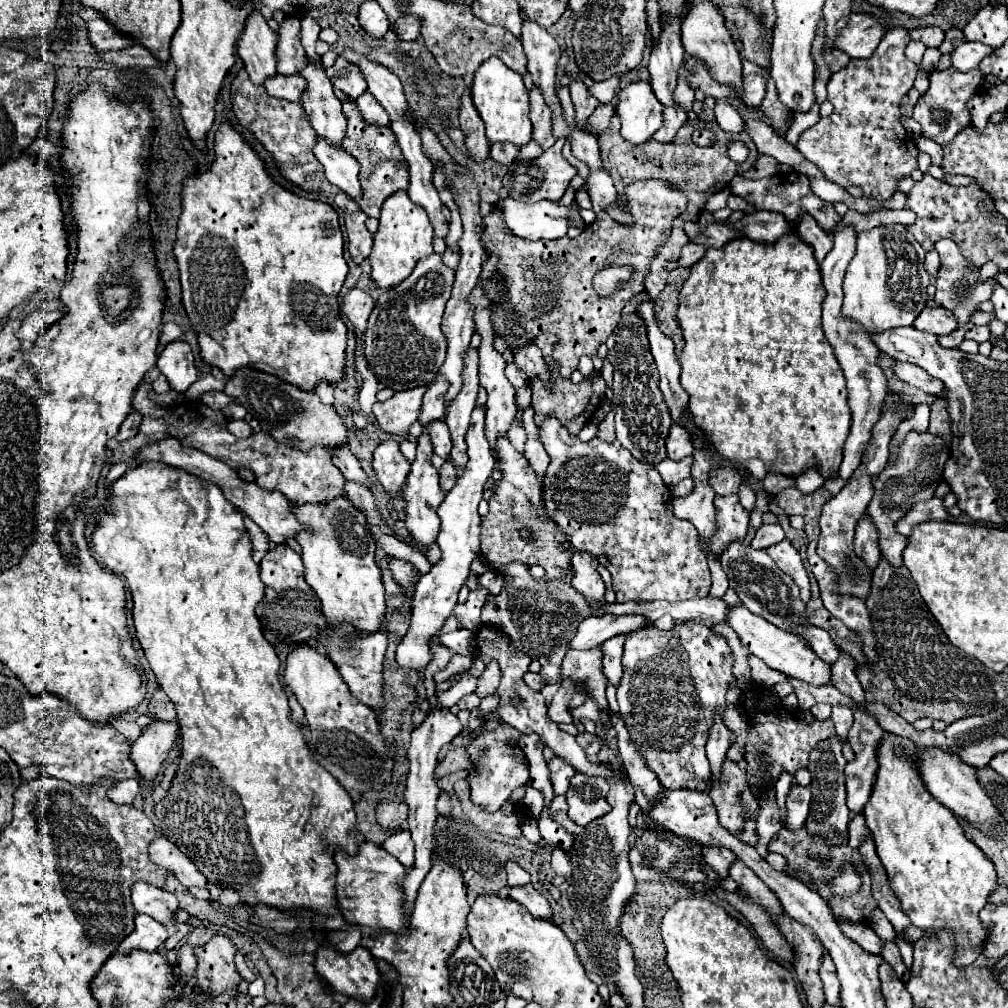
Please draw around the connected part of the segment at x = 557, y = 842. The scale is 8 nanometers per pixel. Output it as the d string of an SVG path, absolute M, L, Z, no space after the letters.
M548 808L542 810L542 814L540 814L540 818L538 818L538 828L540 828L542 838L544 838L546 844L550 844L550 846L558 846L558 848L562 848L562 850L568 850L568 848L572 846L572 842L574 842L575 838L572 834L568 834L562 826L554 824L554 822L548 818Z

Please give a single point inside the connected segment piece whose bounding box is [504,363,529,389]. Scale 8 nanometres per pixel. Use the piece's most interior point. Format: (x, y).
(517, 377)

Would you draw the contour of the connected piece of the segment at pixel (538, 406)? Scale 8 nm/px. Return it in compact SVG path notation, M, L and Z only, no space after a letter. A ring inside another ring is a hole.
M540 334L536 340L534 340L534 344L540 348L542 354L544 354L544 360L548 362L548 366L550 366L550 370L552 370L552 386L556 388L554 392L548 392L544 386L542 386L542 382L540 380L530 380L530 388L532 388L532 406L534 406L534 410L536 410L536 414L534 414L534 424L536 426L540 426L540 422L546 418L546 416L554 416L554 418L558 418L566 428L568 428L568 432L570 434L578 434L580 430L582 430L582 426L594 416L594 412L600 408L600 402L602 402L602 398L604 398L604 392L606 392L606 382L604 382L604 378L600 376L600 372L594 372L592 376L588 376L588 378L584 378L584 382L582 384L574 384L570 382L570 380L564 380L558 374L558 362L554 360L554 346L558 344L558 336L554 336L554 334Z

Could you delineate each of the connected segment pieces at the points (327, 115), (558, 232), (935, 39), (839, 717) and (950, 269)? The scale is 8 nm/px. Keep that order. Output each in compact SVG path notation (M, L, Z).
M308 60L308 66L302 68L298 72L304 80L306 80L306 90L302 94L302 106L308 114L308 120L312 124L312 128L316 130L318 136L324 136L332 146L340 146L342 144L342 138L344 138L344 130L346 130L346 118L342 114L342 102L334 96L334 90L332 90L332 84L324 72L322 66L314 66L310 60Z
M504 198L494 204L502 210L504 222L512 234L528 240L556 240L568 230L568 212L578 206L562 206L558 202L536 202L526 204L514 198Z
M936 26L916 28L916 30L910 30L910 38L912 40L920 40L928 48L938 48L944 42L944 32L940 28L936 28Z
M834 706L832 708L832 720L834 720L834 726L836 726L836 734L840 740L846 738L852 722L854 722L854 712L844 708L844 706Z
M940 240L936 244L936 250L940 254L942 266L940 266L940 272L938 272L938 278L936 278L934 300L940 302L942 308L952 310L954 316L956 316L956 320L958 320L958 324L964 326L966 322L970 322L970 314L976 312L978 304L984 302L984 300L990 300L992 290L994 290L994 278L990 278L988 282L978 284L978 270L964 260L960 248L952 240Z

